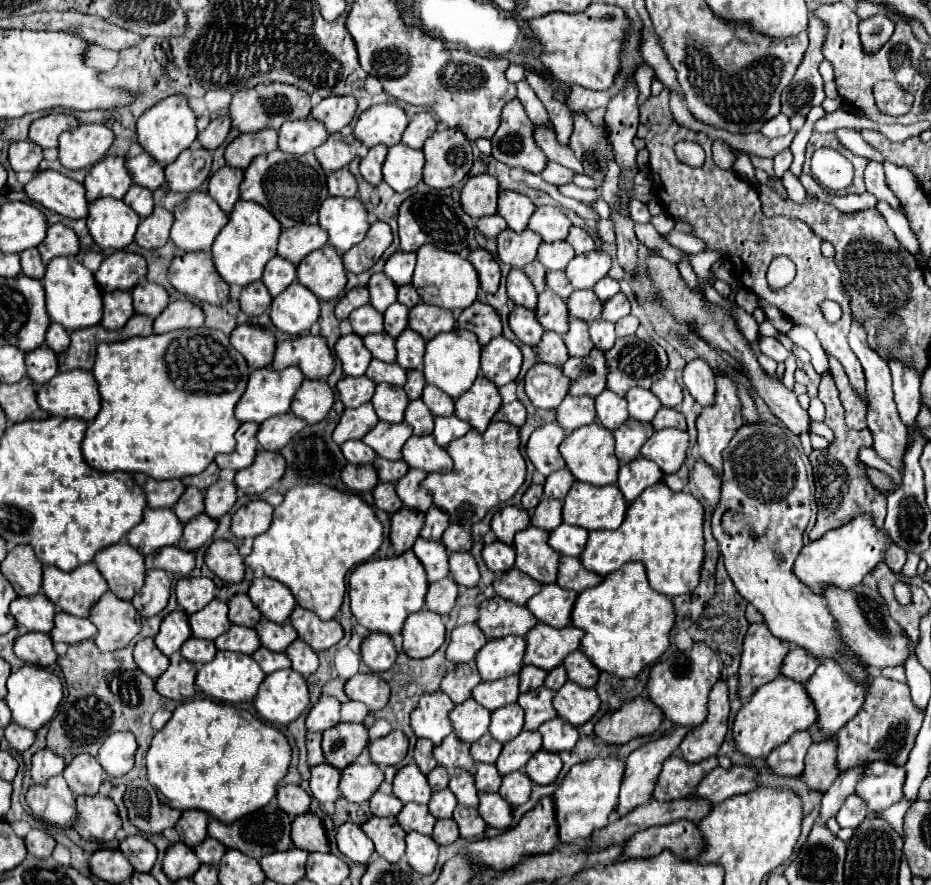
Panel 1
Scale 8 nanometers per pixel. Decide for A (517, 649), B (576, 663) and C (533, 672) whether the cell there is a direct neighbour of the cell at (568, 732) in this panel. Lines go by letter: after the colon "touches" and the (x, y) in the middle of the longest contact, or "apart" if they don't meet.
A: apart
B: apart
C: apart

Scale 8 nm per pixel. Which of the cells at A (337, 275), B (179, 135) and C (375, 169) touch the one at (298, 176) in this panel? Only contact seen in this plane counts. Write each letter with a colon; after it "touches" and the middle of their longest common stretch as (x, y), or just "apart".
A: apart
B: apart
C: apart

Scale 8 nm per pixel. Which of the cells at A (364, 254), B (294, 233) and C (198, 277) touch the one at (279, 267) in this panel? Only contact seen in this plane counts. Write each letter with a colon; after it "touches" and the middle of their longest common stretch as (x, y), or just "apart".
A: apart
B: touches (286, 259)
C: apart

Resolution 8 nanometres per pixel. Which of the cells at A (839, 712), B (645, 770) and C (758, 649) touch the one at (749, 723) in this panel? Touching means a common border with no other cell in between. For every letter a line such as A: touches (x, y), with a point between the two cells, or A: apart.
A: touches (811, 702)
B: apart
C: touches (759, 688)

